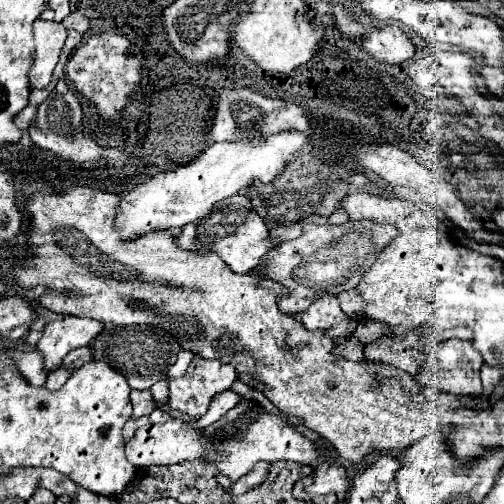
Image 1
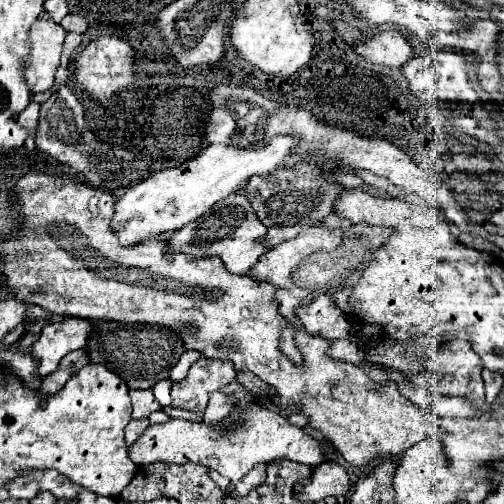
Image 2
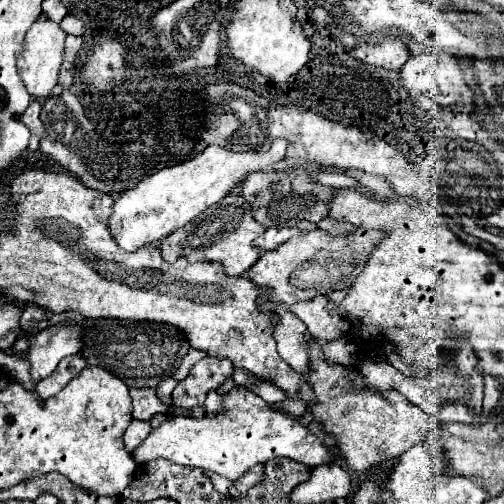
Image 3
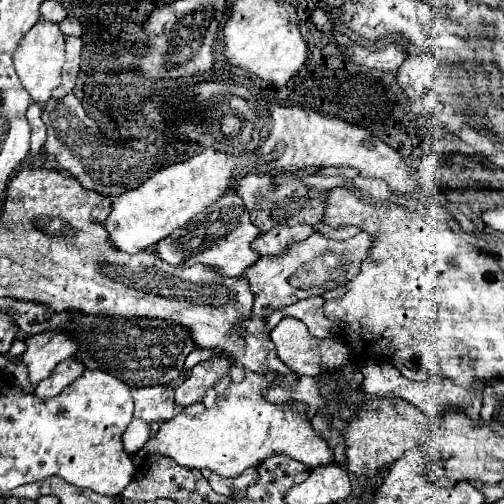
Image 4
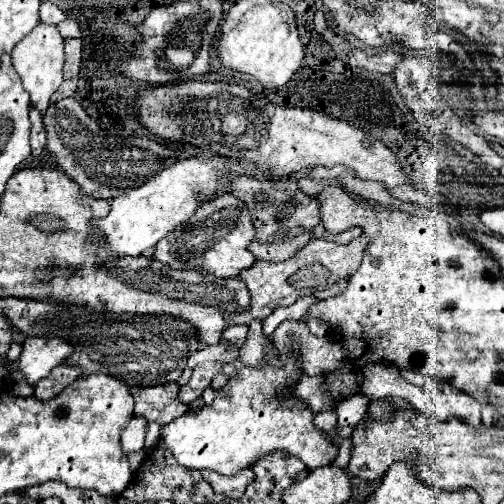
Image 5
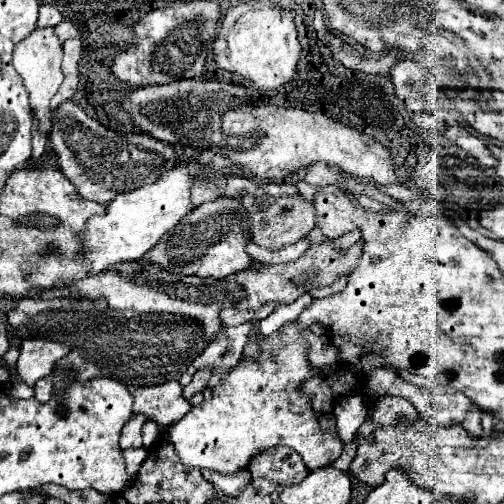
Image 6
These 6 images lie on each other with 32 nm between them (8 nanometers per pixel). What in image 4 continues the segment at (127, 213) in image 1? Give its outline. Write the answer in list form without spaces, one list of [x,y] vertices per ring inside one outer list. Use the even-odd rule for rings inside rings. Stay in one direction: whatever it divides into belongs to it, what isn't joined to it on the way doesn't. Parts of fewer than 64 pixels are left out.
[[[214,148],[204,150],[198,156],[192,156],[184,162],[168,166],[156,172],[150,180],[138,188],[124,192],[112,200],[112,212],[102,222],[108,232],[108,240],[116,250],[126,254],[136,254],[154,246],[158,240],[166,238],[178,226],[184,226],[196,212],[214,204],[226,190],[234,184],[234,174],[242,168],[258,168],[268,160],[256,160],[250,156],[228,156]]]

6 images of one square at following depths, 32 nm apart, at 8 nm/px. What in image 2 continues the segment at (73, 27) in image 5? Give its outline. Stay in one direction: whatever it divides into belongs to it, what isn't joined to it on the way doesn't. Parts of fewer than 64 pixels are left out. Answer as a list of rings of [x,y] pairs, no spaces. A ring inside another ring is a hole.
[[[68,14],[62,22],[60,22],[60,26],[66,30],[66,32],[76,32],[76,34],[84,34],[86,32],[86,22],[84,22],[84,18],[82,16],[78,16],[78,14]]]

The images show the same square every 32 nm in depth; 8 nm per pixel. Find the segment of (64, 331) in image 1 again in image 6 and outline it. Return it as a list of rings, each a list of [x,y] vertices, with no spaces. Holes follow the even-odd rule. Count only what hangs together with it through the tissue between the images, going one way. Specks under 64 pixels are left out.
[[[24,340],[20,346],[20,356],[16,362],[16,372],[22,382],[34,386],[36,380],[52,374],[56,360],[68,354],[64,344],[56,344],[50,340]]]

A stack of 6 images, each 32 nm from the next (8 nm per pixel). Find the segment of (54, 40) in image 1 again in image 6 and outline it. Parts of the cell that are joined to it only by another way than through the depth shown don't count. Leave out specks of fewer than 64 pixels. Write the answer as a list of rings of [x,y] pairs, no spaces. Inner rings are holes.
[[[36,28],[26,40],[22,40],[16,50],[14,50],[14,68],[24,80],[24,88],[30,94],[30,108],[38,118],[38,132],[48,136],[52,128],[52,118],[50,118],[50,100],[56,94],[56,90],[62,84],[62,44],[56,40],[56,34],[52,28]]]

